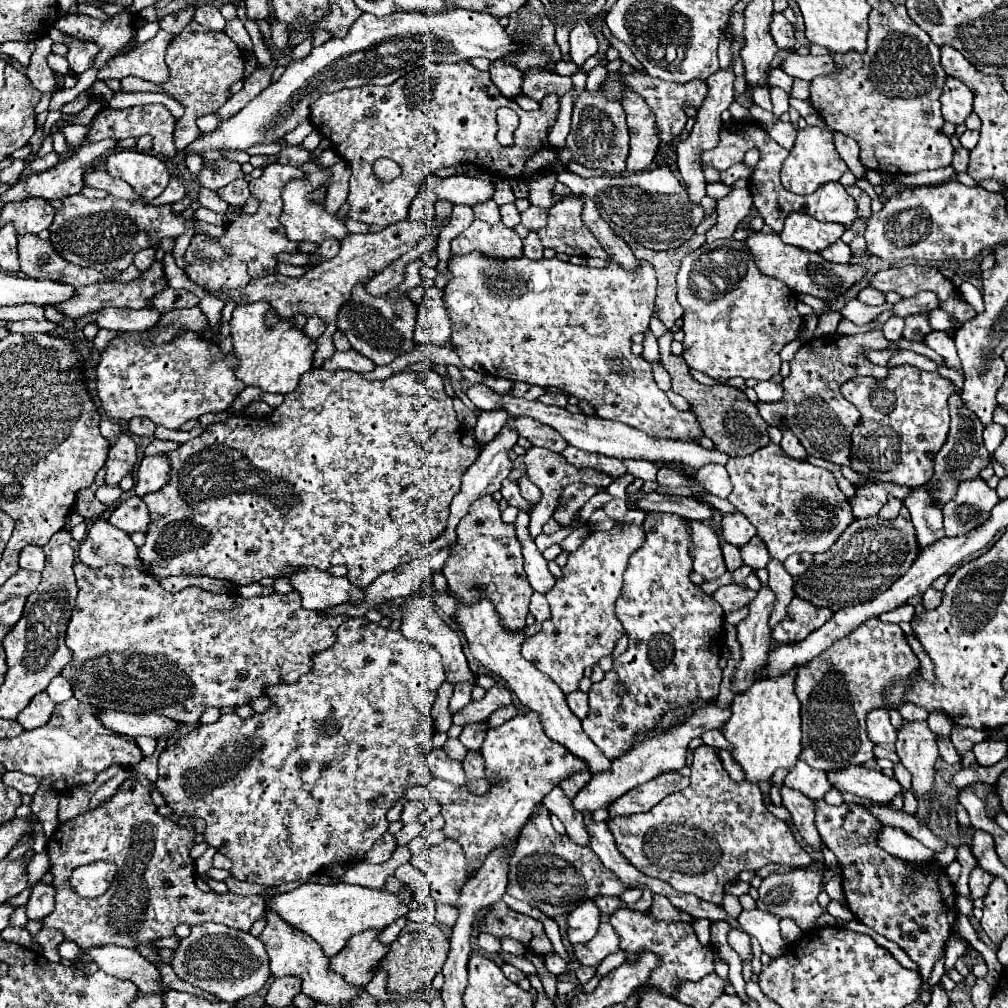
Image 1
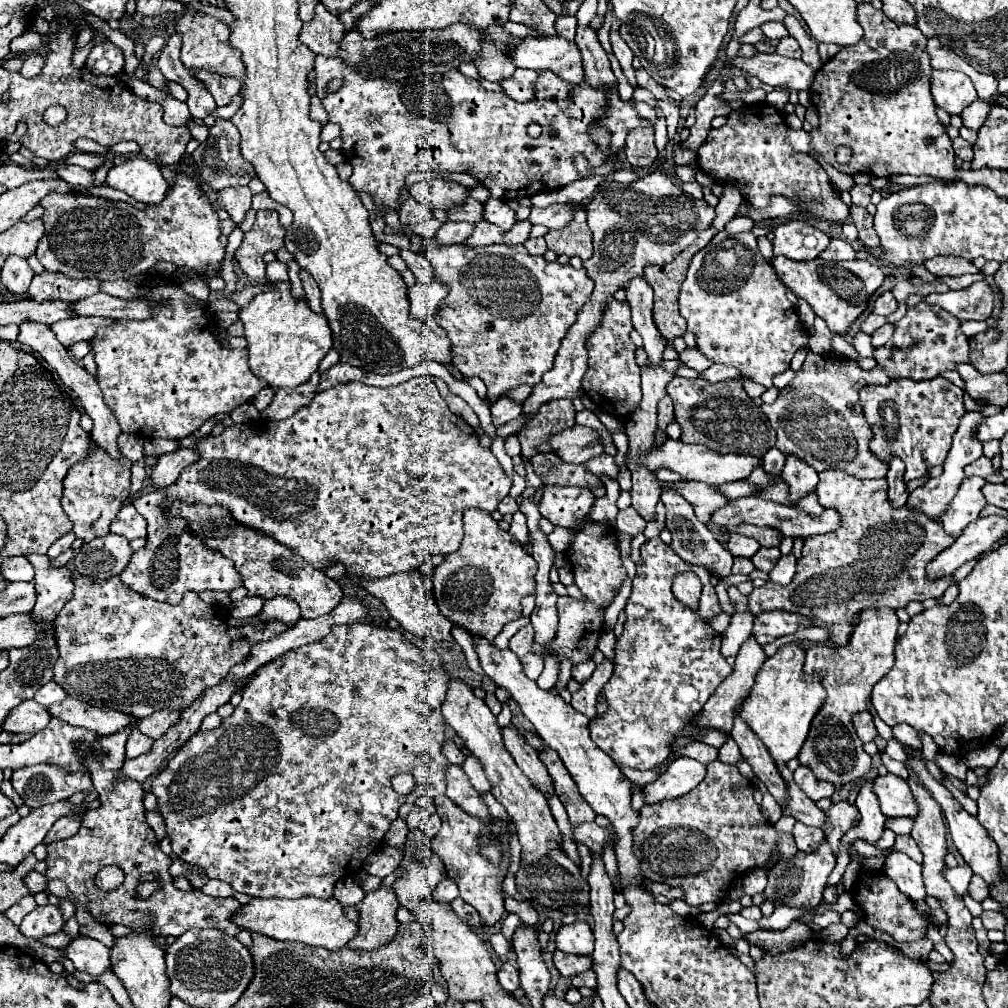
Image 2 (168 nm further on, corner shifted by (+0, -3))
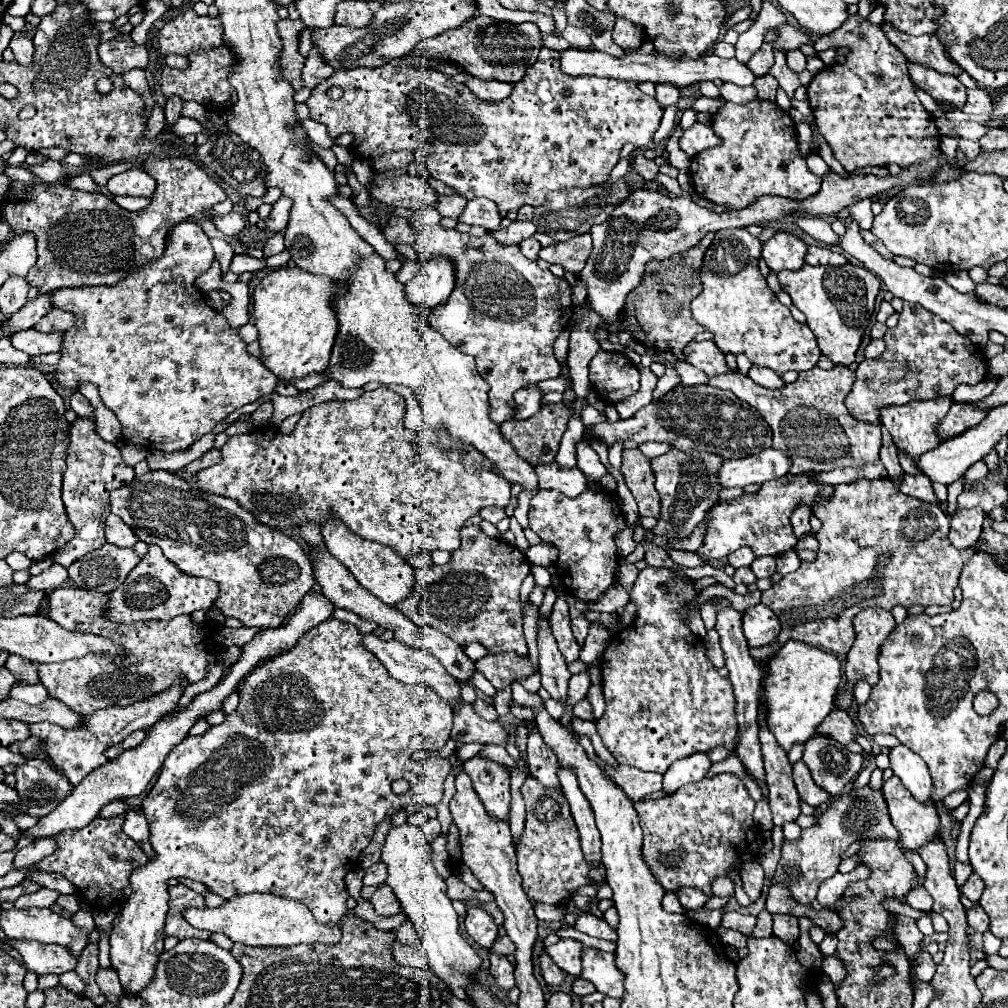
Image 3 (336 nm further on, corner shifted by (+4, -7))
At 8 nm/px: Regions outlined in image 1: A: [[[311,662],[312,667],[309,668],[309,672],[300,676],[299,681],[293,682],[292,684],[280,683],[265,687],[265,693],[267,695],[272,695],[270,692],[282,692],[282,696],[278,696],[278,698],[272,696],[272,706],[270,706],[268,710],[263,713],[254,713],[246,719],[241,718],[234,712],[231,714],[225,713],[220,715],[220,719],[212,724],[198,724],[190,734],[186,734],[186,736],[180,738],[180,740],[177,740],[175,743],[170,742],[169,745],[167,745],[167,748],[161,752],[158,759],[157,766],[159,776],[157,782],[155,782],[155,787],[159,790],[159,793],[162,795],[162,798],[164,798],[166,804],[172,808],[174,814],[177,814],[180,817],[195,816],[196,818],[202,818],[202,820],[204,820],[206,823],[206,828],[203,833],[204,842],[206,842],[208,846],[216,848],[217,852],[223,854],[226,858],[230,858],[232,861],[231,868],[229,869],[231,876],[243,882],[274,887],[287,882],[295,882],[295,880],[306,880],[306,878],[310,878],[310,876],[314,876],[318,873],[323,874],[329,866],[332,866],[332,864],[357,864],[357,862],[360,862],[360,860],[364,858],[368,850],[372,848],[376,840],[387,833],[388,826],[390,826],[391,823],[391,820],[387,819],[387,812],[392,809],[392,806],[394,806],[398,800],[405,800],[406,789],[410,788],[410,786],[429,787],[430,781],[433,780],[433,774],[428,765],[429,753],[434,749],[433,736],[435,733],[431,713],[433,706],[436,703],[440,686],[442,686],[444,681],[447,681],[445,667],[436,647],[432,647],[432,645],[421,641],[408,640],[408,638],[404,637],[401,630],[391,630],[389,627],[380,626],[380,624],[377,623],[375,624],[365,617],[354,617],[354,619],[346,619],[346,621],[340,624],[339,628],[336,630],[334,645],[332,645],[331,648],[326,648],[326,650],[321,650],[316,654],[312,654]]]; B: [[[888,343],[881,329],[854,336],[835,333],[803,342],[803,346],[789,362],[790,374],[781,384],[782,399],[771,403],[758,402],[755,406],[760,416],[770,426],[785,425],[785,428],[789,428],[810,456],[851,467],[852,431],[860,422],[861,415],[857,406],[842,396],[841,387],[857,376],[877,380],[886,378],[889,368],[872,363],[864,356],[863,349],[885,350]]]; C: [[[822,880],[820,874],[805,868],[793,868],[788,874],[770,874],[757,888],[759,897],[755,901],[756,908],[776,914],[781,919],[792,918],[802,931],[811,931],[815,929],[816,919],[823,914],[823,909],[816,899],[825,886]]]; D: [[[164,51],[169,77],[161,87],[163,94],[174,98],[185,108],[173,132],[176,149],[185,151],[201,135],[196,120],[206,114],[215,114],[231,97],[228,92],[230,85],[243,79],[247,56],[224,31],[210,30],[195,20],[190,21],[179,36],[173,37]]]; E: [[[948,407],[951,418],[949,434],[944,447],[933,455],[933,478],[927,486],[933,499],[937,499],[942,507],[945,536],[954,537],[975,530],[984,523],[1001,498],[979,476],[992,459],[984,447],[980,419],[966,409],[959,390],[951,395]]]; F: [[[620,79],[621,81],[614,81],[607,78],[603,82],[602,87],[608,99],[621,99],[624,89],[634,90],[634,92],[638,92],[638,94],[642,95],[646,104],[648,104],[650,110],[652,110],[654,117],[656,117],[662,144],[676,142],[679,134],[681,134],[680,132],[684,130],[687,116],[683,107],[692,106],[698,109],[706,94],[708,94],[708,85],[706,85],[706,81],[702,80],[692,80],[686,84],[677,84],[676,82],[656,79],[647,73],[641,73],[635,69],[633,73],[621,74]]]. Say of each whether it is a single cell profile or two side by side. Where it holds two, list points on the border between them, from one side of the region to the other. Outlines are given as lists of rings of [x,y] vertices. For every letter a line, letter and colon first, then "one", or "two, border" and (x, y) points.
A: one
B: one
C: one
D: one
E: two, border (978, 475), (970, 479), (961, 480), (956, 486), (954, 495), (942, 507)
F: one

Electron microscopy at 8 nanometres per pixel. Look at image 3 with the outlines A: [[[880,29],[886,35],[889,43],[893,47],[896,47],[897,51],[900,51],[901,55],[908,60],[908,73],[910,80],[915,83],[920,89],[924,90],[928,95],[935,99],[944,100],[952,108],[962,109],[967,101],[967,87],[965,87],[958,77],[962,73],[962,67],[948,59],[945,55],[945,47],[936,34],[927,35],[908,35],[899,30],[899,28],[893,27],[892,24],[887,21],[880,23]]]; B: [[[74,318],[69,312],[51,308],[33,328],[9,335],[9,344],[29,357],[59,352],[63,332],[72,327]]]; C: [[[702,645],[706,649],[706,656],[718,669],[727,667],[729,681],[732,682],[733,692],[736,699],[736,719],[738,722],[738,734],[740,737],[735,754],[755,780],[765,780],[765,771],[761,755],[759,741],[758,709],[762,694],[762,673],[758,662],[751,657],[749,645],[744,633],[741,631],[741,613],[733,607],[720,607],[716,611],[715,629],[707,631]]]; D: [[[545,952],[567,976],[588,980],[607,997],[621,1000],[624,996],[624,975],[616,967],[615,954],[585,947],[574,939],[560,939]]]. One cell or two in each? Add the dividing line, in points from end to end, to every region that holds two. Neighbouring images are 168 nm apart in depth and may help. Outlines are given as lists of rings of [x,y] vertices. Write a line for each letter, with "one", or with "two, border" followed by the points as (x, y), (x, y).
A: two, border (908, 61), (920, 62), (940, 72), (955, 76)
B: two, border (33, 327), (35, 330), (42, 332), (54, 330), (62, 332)
C: two, border (715, 629), (720, 647), (726, 665)
D: two, border (584, 947), (580, 950), (581, 970), (579, 976)

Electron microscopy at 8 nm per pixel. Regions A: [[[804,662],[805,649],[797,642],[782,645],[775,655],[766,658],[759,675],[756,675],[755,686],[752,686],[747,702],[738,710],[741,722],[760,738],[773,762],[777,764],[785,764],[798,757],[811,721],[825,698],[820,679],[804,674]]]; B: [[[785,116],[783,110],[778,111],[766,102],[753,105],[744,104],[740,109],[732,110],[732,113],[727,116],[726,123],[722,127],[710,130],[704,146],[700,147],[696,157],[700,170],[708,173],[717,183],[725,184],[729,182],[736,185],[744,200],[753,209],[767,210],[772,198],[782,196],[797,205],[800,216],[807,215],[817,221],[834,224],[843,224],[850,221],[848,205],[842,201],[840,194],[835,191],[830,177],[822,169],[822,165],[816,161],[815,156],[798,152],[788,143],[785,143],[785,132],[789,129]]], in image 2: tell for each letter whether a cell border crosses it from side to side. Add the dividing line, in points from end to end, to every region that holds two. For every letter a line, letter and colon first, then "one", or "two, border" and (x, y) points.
A: one
B: one

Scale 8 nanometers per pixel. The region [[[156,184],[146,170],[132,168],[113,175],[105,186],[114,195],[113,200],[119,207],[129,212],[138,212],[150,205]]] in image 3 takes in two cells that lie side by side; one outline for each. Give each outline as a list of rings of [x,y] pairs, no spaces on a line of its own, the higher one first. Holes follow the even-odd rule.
[[[132,168],[129,171],[113,175],[105,186],[114,196],[152,198],[156,184],[146,170]]]
[[[114,196],[115,203],[129,212],[142,211],[151,203],[151,198],[146,197],[130,197],[130,196]]]

